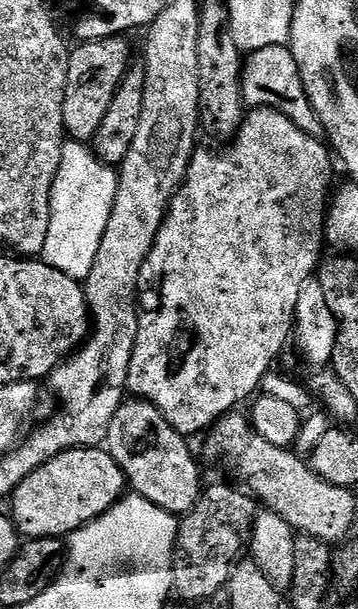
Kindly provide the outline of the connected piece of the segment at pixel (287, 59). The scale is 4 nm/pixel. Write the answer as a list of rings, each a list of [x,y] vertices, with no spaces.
[[[289,45],[260,48],[245,55],[242,64],[242,100],[247,107],[266,106],[288,116],[288,120],[292,120],[296,128],[308,132],[308,136],[323,137],[322,122],[308,100],[296,56],[292,56]]]

